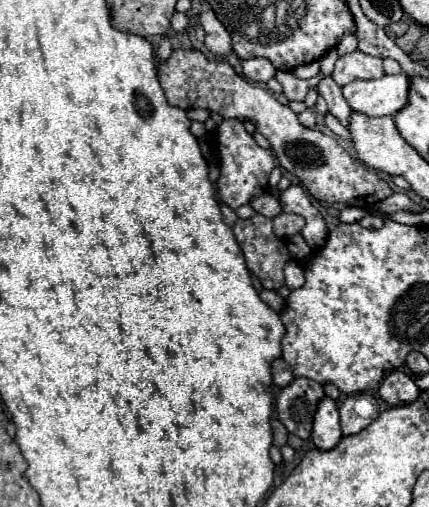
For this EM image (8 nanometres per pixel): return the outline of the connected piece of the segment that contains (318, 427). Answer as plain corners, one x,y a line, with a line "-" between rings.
324,397
314,415
312,441
314,441
316,449
328,451
328,449
334,449
340,443
340,439
342,439
342,431
340,431
336,401
330,397

